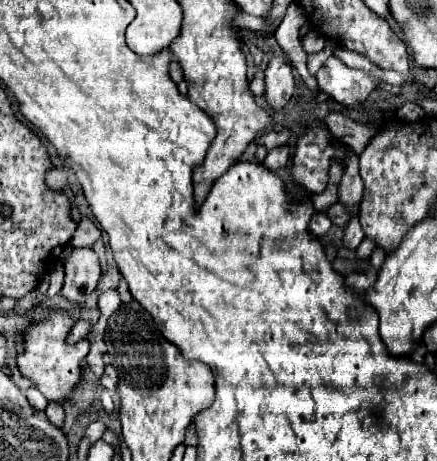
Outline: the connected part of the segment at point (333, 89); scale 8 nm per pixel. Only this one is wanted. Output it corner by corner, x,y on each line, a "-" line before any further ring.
331,56
317,72
319,90
327,92
335,102
353,106
365,100
379,84
381,84
381,70
377,72
363,72
345,66
339,58

